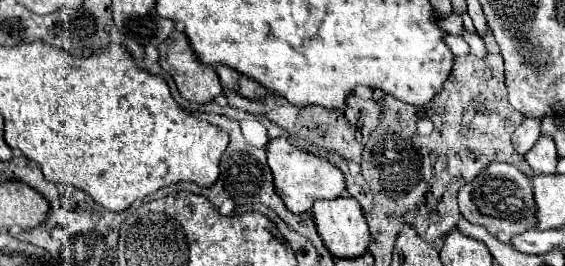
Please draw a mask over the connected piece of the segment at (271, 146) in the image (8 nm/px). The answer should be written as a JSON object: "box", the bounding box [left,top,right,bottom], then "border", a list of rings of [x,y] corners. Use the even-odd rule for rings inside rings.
{"box":[266,138,346,214],"border":[[[274,138],[274,140],[268,142],[266,162],[268,162],[268,166],[272,170],[272,176],[274,176],[276,194],[282,198],[284,206],[288,206],[288,210],[294,212],[294,214],[310,212],[310,208],[316,200],[320,200],[320,198],[332,200],[332,198],[342,196],[344,190],[346,190],[344,174],[336,166],[332,166],[324,158],[302,152],[300,148],[292,146],[286,138]]]}

